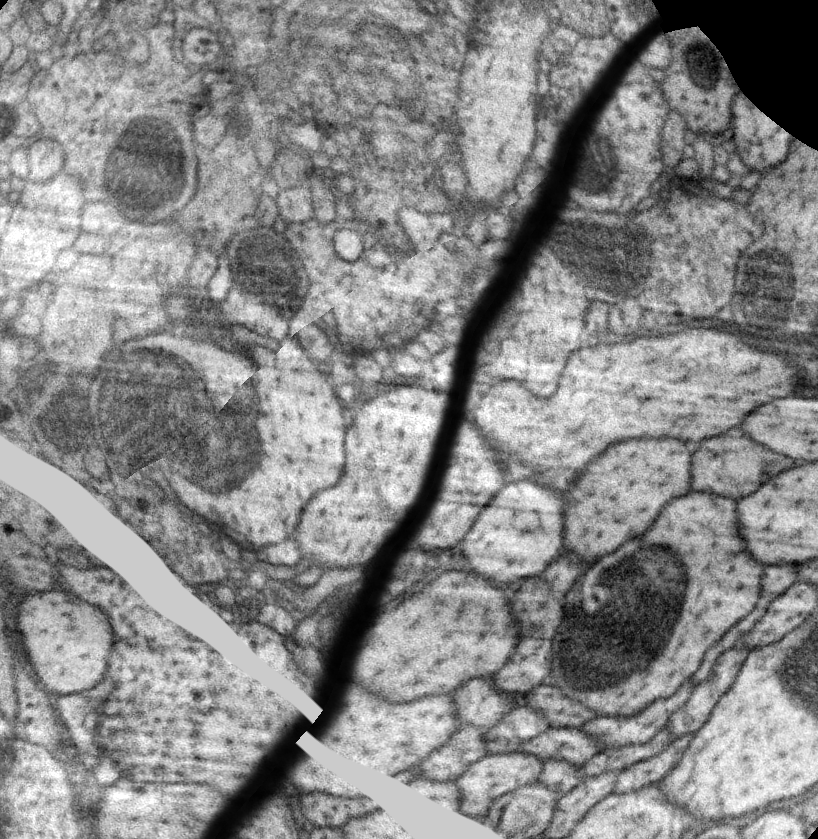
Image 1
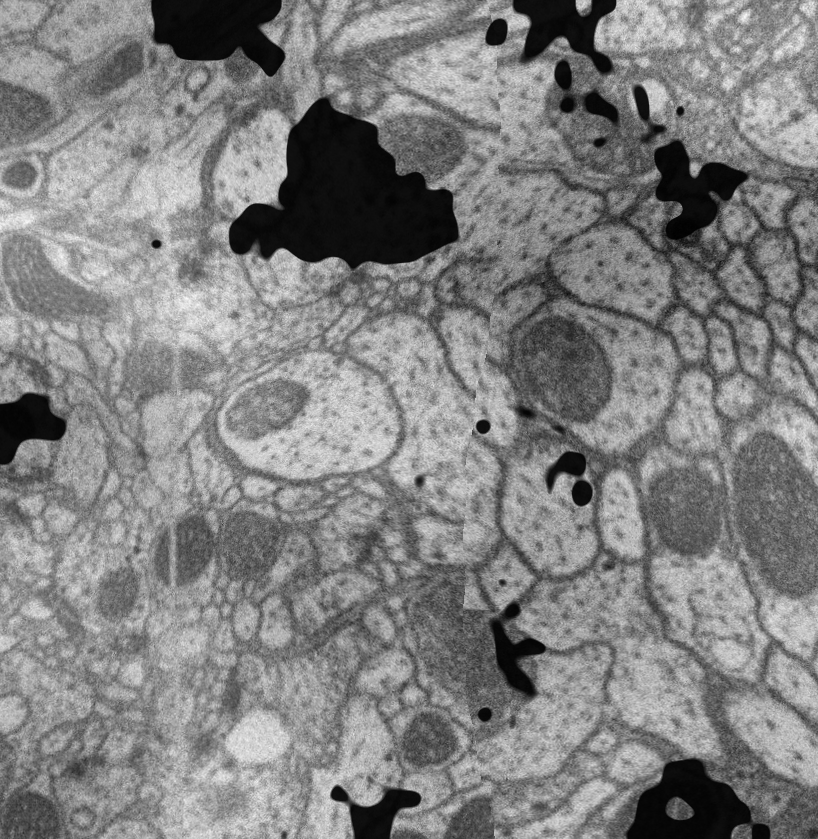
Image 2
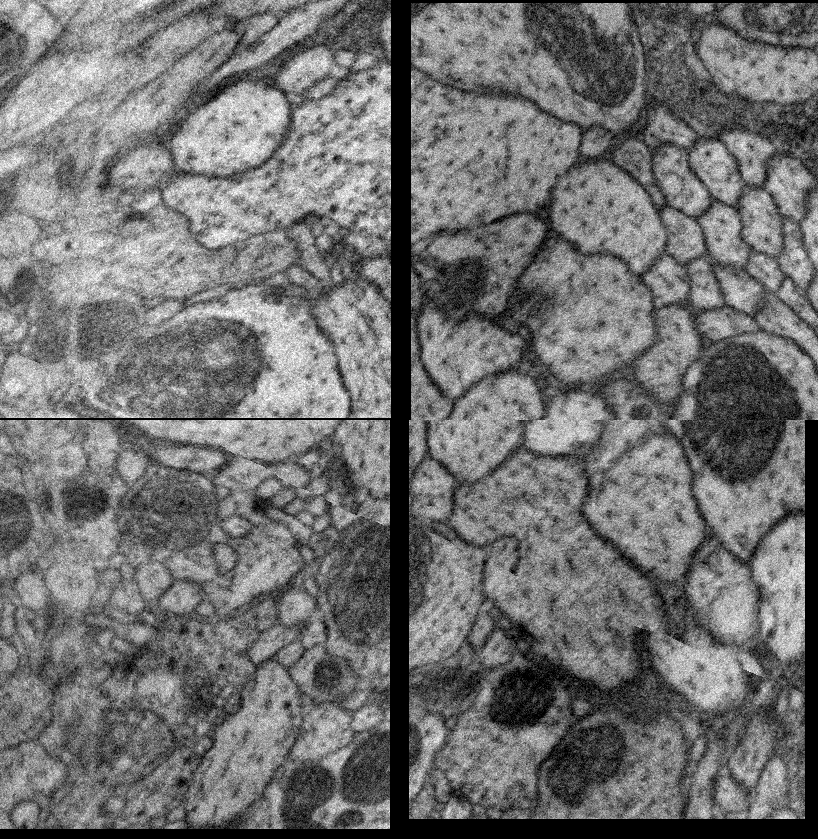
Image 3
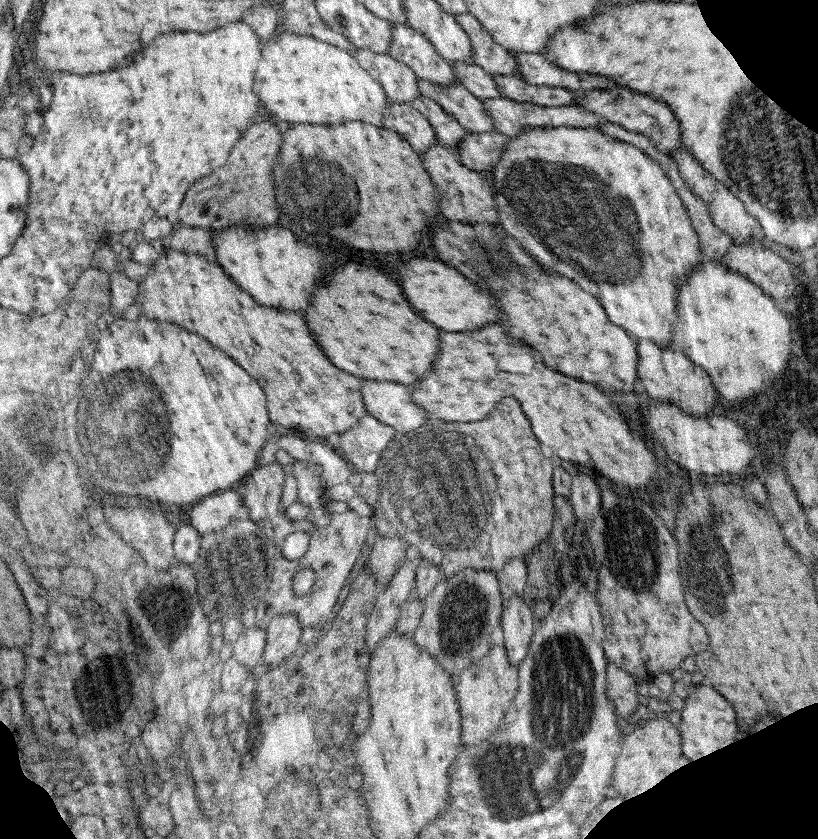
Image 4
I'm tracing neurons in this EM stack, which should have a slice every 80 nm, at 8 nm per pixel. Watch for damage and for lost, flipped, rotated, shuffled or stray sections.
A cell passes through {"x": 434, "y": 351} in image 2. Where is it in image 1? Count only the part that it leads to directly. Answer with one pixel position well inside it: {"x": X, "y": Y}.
{"x": 407, "y": 452}

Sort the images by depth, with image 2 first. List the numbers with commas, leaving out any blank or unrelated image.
2, 4, 3, 1

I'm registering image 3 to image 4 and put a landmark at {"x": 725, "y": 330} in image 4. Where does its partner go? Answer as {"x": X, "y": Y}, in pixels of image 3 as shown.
{"x": 795, "y": 562}

